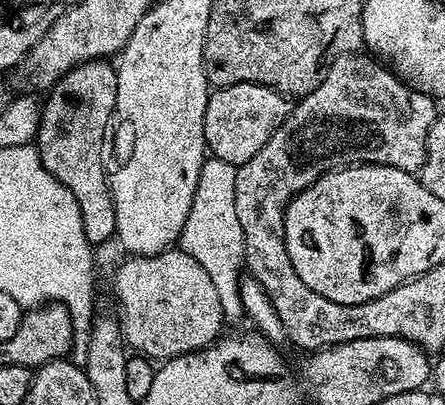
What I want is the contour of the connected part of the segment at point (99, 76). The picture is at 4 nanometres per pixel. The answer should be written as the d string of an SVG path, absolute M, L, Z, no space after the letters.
M107 60L81 62L74 70L63 75L46 95L39 115L37 149L41 164L77 200L87 241L92 244L112 241L115 238L117 216L108 167L103 167L103 145L107 142L107 125L113 122L117 100L116 67Z

